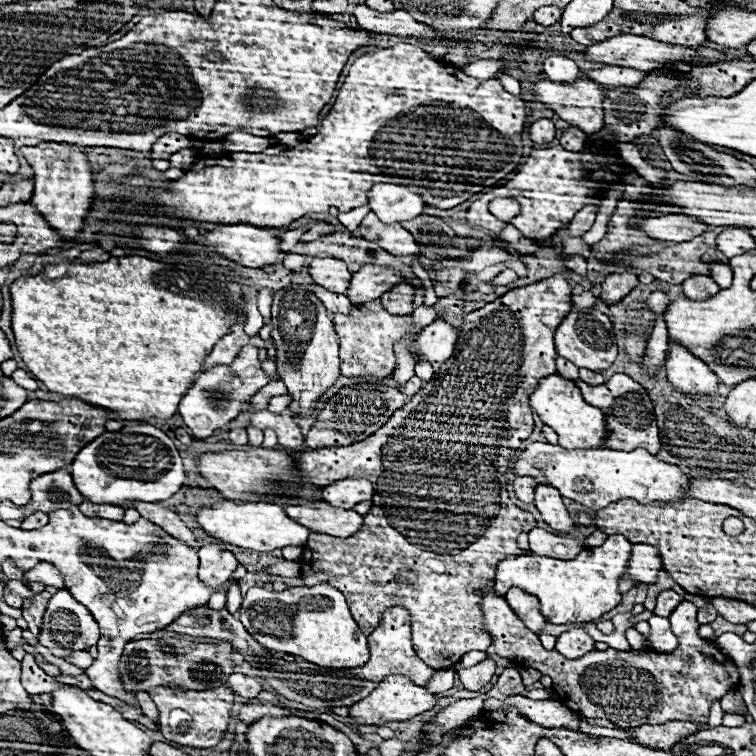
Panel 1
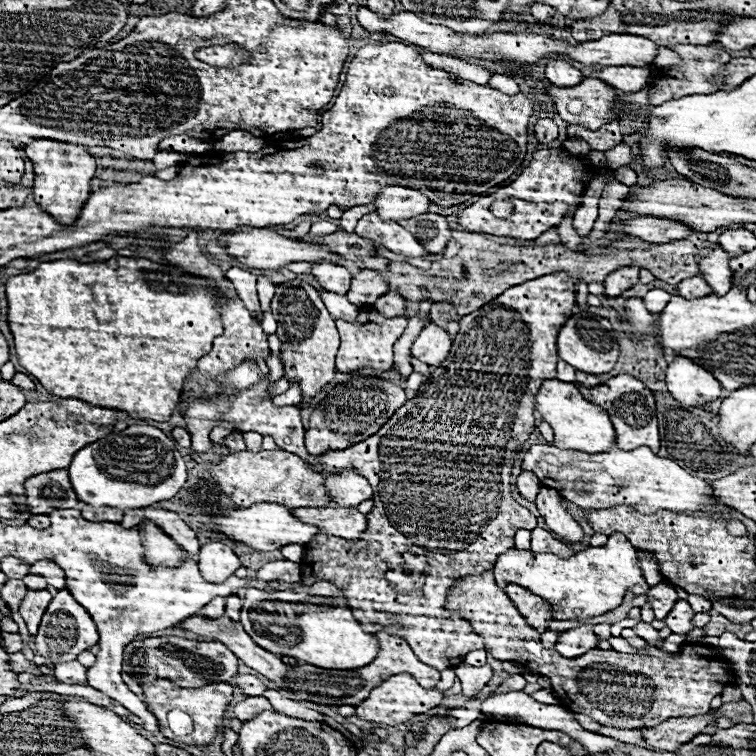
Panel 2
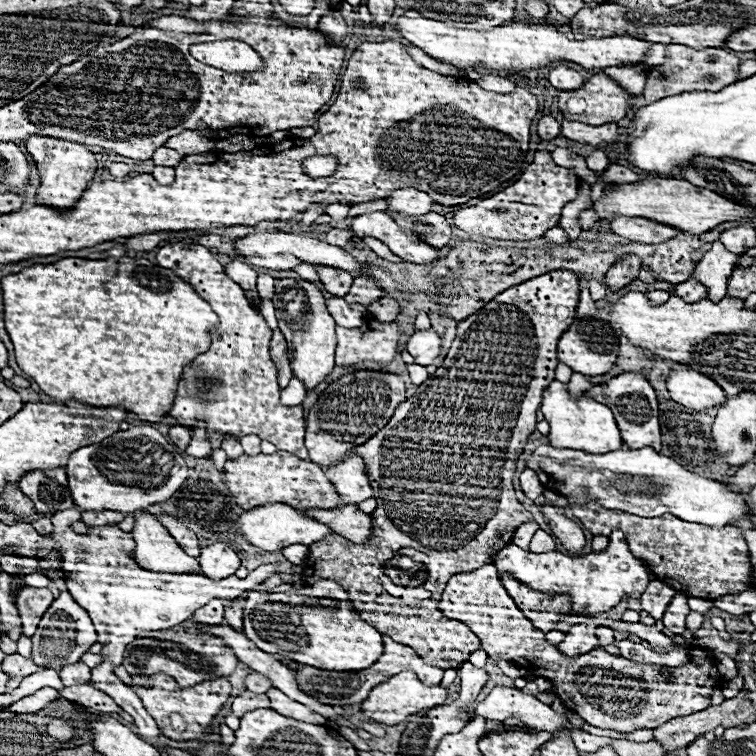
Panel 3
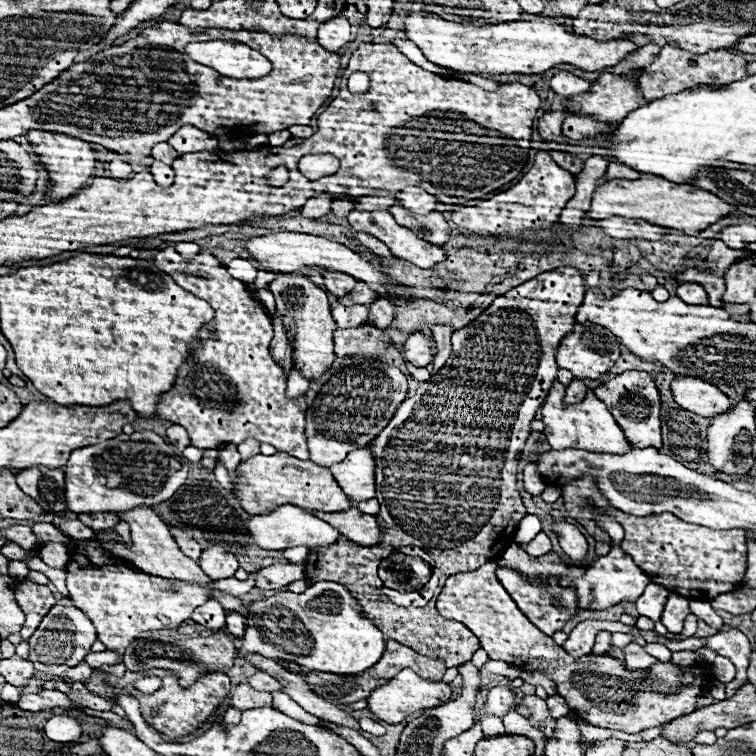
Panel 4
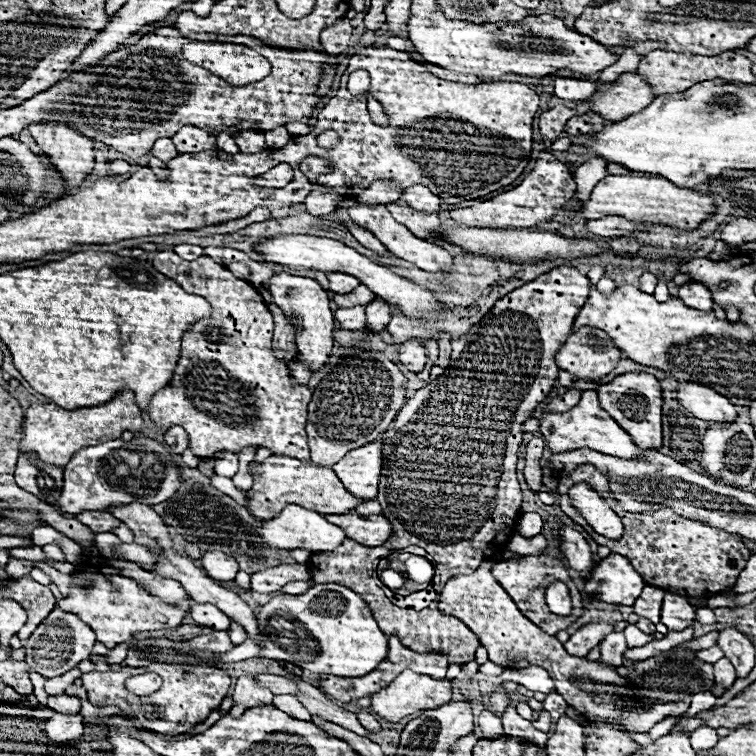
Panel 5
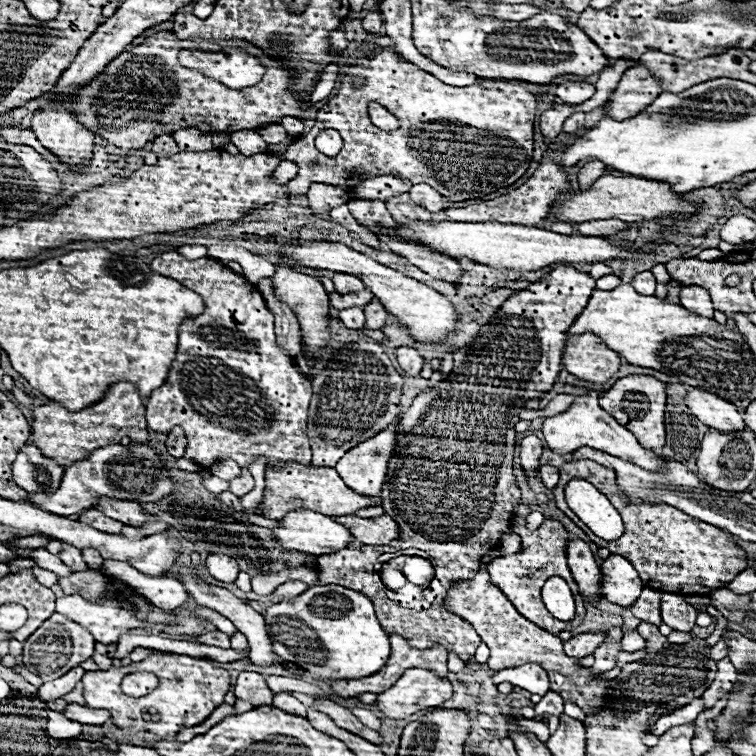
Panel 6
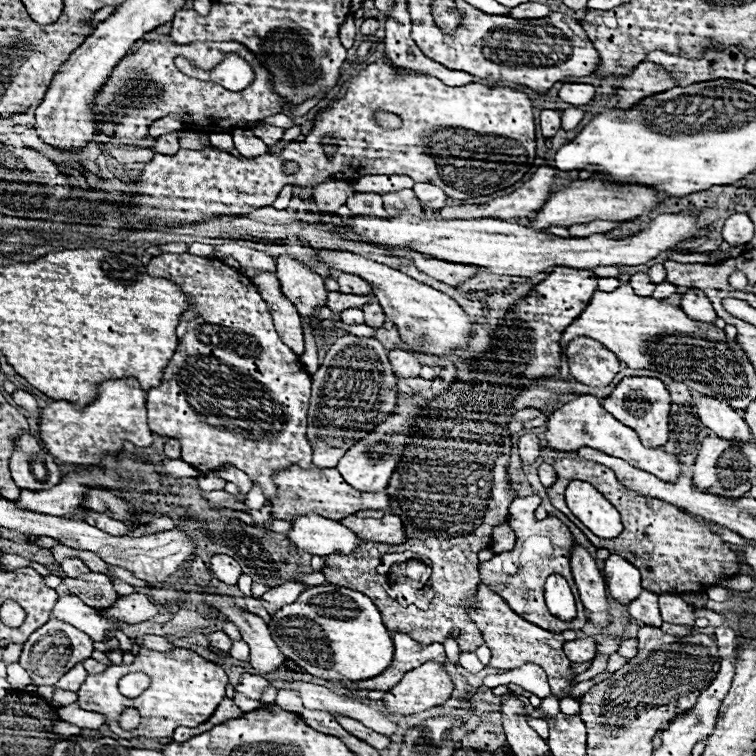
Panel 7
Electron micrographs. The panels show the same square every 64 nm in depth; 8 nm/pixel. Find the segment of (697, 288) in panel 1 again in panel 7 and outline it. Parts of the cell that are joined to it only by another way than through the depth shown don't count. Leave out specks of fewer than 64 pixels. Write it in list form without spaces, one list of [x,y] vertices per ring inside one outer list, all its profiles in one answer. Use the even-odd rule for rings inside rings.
[[[684,292],[680,306],[692,320],[700,320],[700,322],[716,320],[716,312],[714,312],[710,300],[706,300],[704,292]]]

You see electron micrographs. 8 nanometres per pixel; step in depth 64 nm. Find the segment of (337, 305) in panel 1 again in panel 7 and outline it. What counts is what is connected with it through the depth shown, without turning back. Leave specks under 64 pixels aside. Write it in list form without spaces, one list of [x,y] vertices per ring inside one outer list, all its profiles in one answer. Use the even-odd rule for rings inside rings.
[[[348,308],[348,310],[344,310],[342,314],[340,314],[340,320],[344,322],[344,324],[364,324],[364,314],[362,314],[362,310],[360,308]]]

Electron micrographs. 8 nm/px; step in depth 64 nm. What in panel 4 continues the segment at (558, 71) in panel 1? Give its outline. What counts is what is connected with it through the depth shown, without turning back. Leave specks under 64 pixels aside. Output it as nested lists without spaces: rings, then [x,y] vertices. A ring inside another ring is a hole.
[[[556,72],[552,76],[552,80],[550,80],[550,88],[562,98],[570,98],[570,96],[588,92],[590,82],[580,78],[580,76],[576,76],[576,74],[570,74],[570,72]]]

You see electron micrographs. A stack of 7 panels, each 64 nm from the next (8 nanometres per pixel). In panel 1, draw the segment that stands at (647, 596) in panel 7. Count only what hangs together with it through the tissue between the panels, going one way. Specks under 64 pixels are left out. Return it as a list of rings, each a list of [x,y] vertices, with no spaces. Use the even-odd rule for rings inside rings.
[[[664,590],[664,592],[660,592],[658,598],[656,598],[654,614],[656,614],[656,616],[664,616],[664,618],[668,618],[670,612],[674,612],[674,608],[676,608],[682,600],[684,600],[684,598],[682,598],[680,594],[676,594],[674,590]]]

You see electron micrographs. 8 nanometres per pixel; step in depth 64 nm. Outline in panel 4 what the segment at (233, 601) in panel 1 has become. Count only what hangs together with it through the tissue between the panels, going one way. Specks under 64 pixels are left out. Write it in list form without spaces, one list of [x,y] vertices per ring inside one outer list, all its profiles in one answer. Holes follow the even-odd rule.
[[[226,612],[226,630],[232,634],[232,636],[238,636],[242,638],[244,636],[244,616],[240,614],[234,614],[234,612]]]

